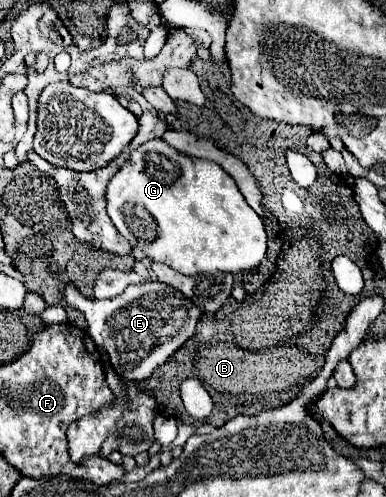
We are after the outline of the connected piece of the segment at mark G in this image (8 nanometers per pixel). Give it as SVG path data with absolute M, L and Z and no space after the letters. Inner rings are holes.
M160 138L132 150L130 160L110 180L106 200L108 216L132 248L140 248L150 260L162 262L184 276L248 272L266 256L266 232L262 218L248 206L244 194L240 194L240 188L236 186L236 180L216 162L182 154Z

